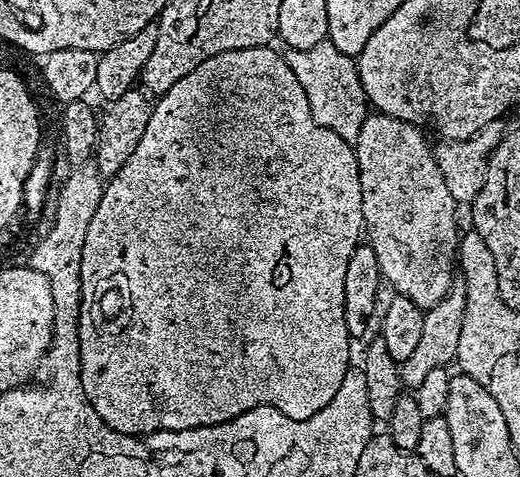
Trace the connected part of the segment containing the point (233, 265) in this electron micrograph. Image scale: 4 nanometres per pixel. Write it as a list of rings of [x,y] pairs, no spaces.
[[[274,47],[250,48],[249,50],[229,50],[225,54],[217,54],[209,58],[193,70],[177,86],[162,93],[160,104],[151,109],[149,130],[145,130],[145,138],[141,138],[141,146],[137,146],[137,154],[129,158],[118,175],[110,177],[104,187],[101,206],[97,206],[97,214],[93,214],[91,229],[83,251],[83,310],[79,313],[79,349],[81,350],[81,386],[85,386],[85,394],[101,414],[101,418],[113,430],[126,436],[151,438],[154,432],[188,432],[191,428],[215,428],[216,425],[229,425],[239,417],[247,415],[259,408],[276,408],[285,418],[294,420],[313,420],[328,411],[336,403],[337,397],[343,391],[343,379],[349,375],[347,363],[351,360],[353,341],[345,326],[345,274],[349,271],[349,260],[359,249],[361,237],[365,232],[363,223],[363,203],[361,202],[361,178],[359,163],[355,157],[352,141],[333,134],[333,130],[325,130],[313,118],[313,110],[309,110],[309,98],[305,98],[305,90],[301,90],[301,82],[297,82],[297,74],[289,70],[286,55],[274,52]]]

